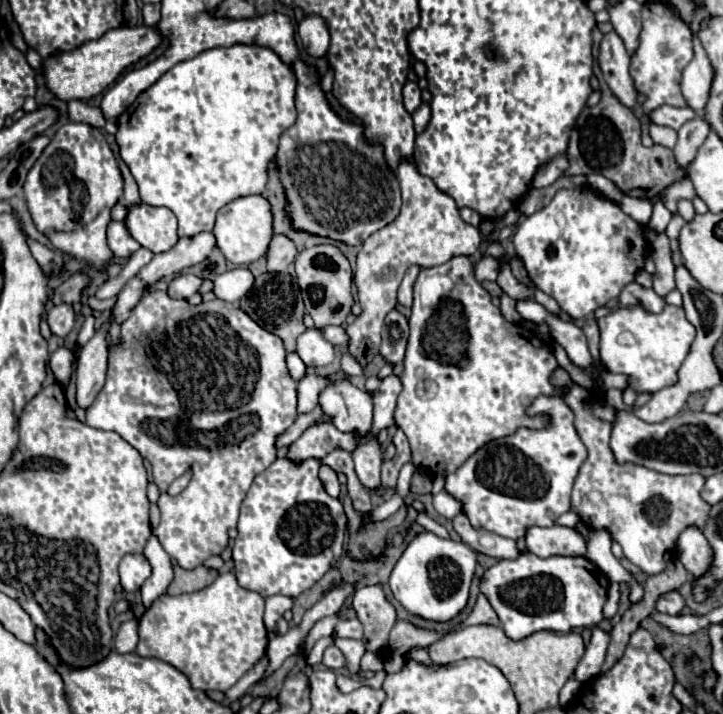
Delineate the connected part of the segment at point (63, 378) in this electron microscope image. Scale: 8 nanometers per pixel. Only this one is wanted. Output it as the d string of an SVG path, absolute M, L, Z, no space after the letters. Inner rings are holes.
M57 349L51 359L49 359L49 367L55 375L55 379L67 387L69 385L69 379L71 379L71 367L73 367L73 349Z

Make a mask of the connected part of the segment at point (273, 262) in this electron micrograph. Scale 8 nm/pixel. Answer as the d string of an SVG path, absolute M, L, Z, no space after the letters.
M283 235L273 237L273 241L269 245L269 251L265 255L267 271L271 271L271 273L285 271L293 263L295 255L297 255L297 251L295 251L295 245L291 243L289 237L283 237Z

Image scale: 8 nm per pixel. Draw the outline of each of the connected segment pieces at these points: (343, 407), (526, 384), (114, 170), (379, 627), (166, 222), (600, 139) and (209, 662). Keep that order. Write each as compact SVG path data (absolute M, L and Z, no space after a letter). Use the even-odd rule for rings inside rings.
M329 379L329 385L319 393L319 407L341 431L357 431L365 435L371 429L373 403L367 391L351 385L349 379Z
M465 255L453 257L449 263L421 269L419 285L429 285L439 275L445 277L445 295L439 303L413 303L411 307L411 335L405 353L405 371L401 375L403 391L399 393L399 403L395 409L395 423L401 427L411 445L411 463L415 467L425 467L431 477L449 475L457 471L479 447L493 439L513 435L525 425L525 411L539 395L561 395L551 385L551 375L559 367L549 345L545 345L537 335L529 335L515 323L509 323L499 307L491 303L491 295L479 285L473 275L473 261ZM439 305L451 305L453 309L439 309Z
M65 123L53 135L49 145L43 149L41 157L31 167L25 181L25 197L29 213L41 233L45 233L57 249L73 255L75 259L85 259L95 269L107 269L111 261L111 251L107 247L105 229L111 221L111 207L123 195L123 177L117 165L117 159L105 141L103 133L97 127L87 123Z
M365 585L353 593L353 609L363 625L363 643L367 651L387 649L389 631L397 621L395 607L387 601L381 585Z
M125 205L125 227L129 235L153 253L169 251L177 243L177 217L167 207Z
M599 77L599 83L601 83L601 101L595 107L585 107L571 131L569 149L567 149L569 167L565 175L599 173L611 179L625 195L653 199L673 181L683 179L685 173L675 163L671 149L661 145L649 149L641 145L639 119L633 115L631 109L627 109L617 101L617 97L611 93L603 77Z
M223 573L215 579L215 583L207 585L201 591L183 593L177 597L171 597L165 593L157 597L139 621L139 645L135 653L141 657L159 659L173 665L189 679L193 689L199 689L199 691L217 689L225 693L249 669L253 669L255 663L259 663L265 657L269 639L267 639L267 629L263 625L263 609L265 609L265 599L261 595L257 595L255 591L243 589L237 583L237 577L233 573Z

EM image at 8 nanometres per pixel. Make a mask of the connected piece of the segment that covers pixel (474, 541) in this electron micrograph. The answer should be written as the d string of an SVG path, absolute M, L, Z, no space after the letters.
M457 515L453 519L453 527L467 545L471 545L475 551L483 555L489 555L495 559L517 559L517 555L521 555L517 541L505 539L501 535L493 535L491 531L475 529L469 523L469 519L465 519L465 515Z

